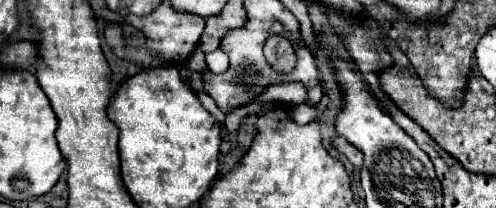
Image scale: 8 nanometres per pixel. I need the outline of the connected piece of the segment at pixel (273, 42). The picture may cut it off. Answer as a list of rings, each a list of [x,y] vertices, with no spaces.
[[[270,35],[264,43],[264,57],[278,73],[290,73],[296,67],[296,53],[292,43],[282,35]]]

